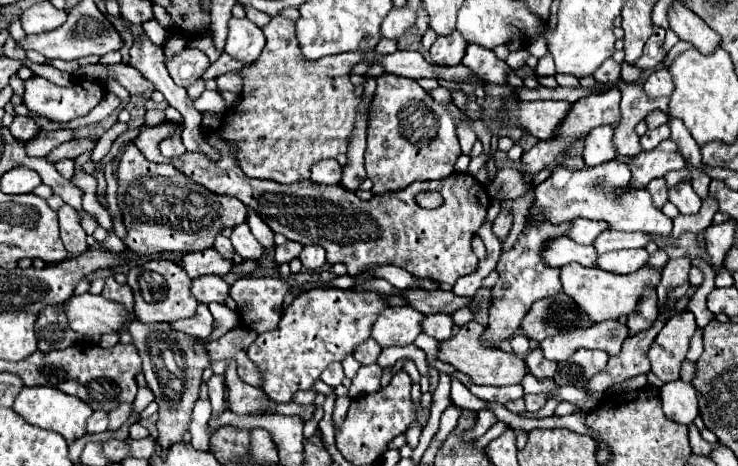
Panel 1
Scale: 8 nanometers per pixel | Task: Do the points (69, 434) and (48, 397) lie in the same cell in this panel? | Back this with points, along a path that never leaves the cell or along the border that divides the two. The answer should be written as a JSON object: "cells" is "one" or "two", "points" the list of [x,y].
{"cells":"one","points":[[62,415]]}

